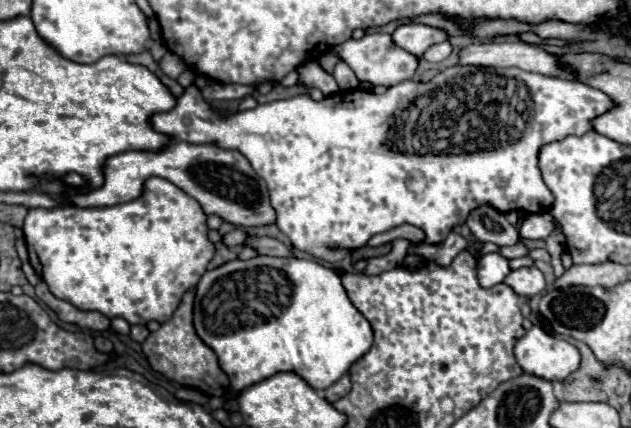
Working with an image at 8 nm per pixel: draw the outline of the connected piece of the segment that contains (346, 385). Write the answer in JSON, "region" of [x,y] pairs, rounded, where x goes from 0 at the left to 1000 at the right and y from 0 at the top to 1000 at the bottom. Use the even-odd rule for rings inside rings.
{"region":[[[545,874],[536,893],[529,893],[526,902],[520,902],[517,911],[513,911],[513,930],[520,935],[520,939],[532,939],[532,935],[539,935],[542,925],[548,925],[552,916],[555,916],[555,879],[552,874]]]}

